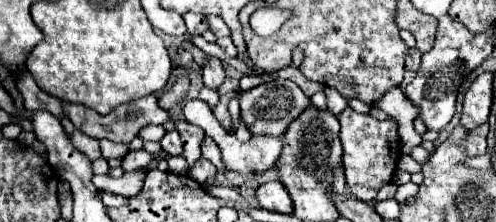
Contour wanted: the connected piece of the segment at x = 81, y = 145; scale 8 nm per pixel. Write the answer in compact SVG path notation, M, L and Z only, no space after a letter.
M74 129L74 133L72 133L70 141L72 141L72 145L74 145L78 151L82 151L84 155L88 155L92 161L100 157L98 141L96 141L96 139L92 139L92 137L86 137L80 129Z

